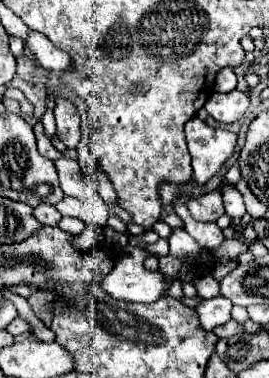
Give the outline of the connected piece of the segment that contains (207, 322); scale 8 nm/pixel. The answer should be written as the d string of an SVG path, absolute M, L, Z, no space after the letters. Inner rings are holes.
M216 296L212 300L198 302L198 306L194 310L196 310L198 318L200 318L200 326L206 332L212 332L216 326L226 324L230 320L232 302L228 302L224 296Z

